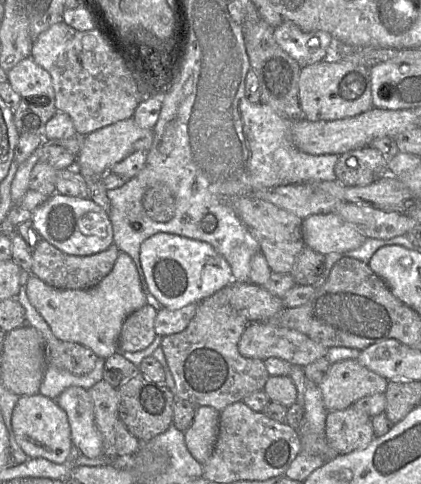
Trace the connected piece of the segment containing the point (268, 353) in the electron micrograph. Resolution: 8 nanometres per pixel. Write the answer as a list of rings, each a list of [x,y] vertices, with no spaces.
[[[264,321],[250,322],[238,342],[238,350],[244,357],[263,361],[270,357],[276,357],[301,367],[325,357],[328,349],[297,330]]]

